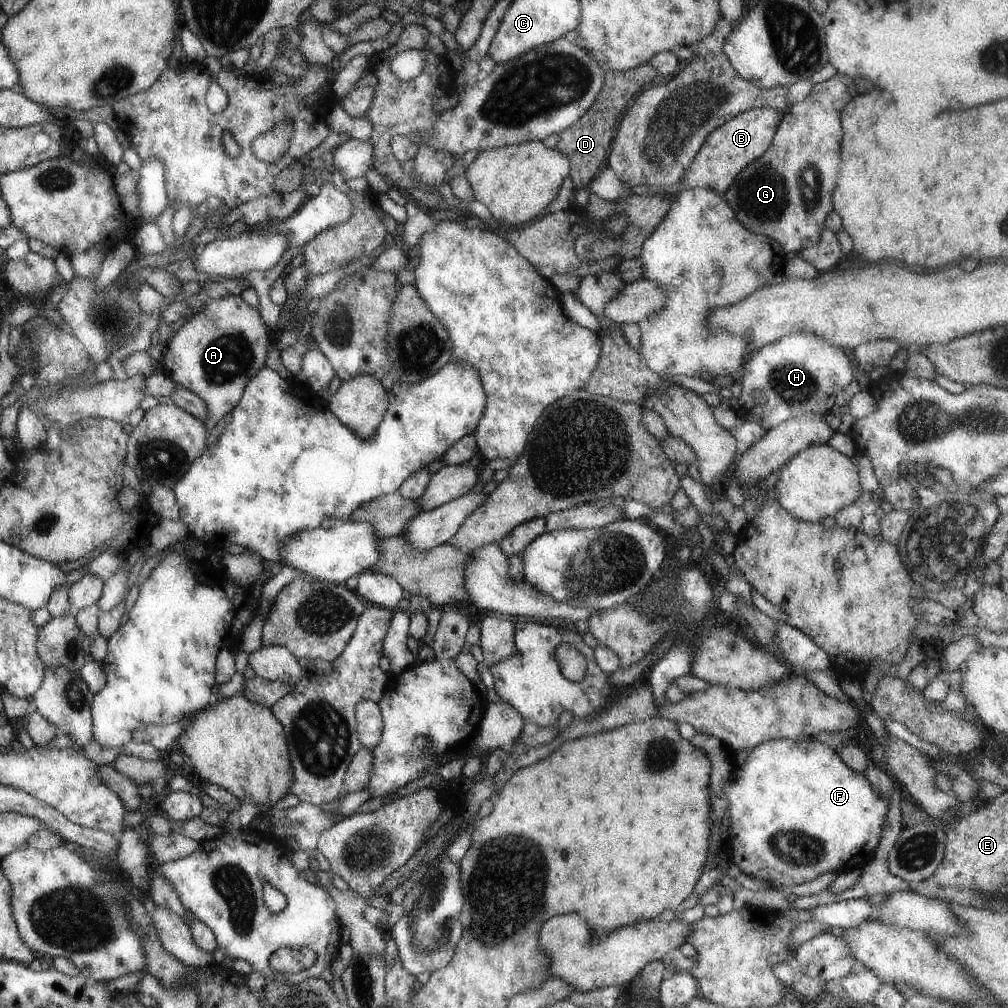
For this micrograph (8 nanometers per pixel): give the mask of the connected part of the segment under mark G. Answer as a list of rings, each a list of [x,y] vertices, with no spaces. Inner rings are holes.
[[[835,73],[831,78],[813,85],[811,92],[795,104],[787,107],[775,128],[767,150],[747,164],[725,190],[722,197],[734,212],[739,224],[751,232],[759,232],[783,248],[785,254],[797,254],[800,249],[813,246],[824,229],[823,222],[831,212],[831,190],[835,186],[839,168],[839,144],[842,130],[839,112],[858,92],[854,79]]]

